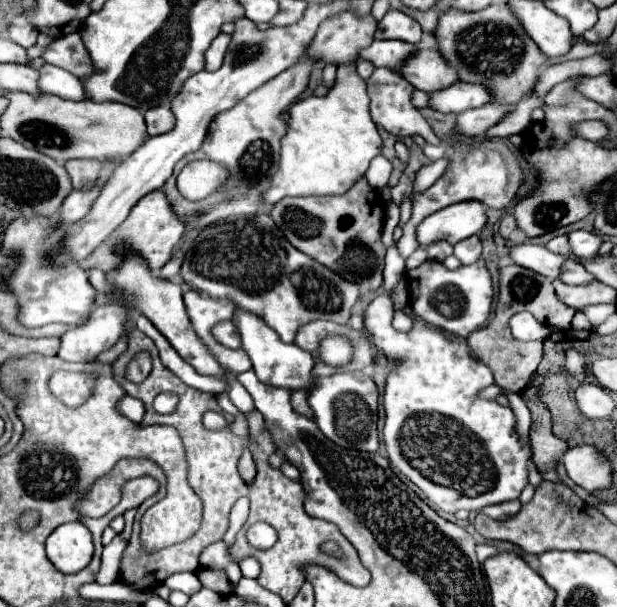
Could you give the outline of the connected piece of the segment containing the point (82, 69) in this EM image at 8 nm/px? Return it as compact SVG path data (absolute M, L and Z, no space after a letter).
M70 34L60 40L54 40L46 48L42 58L44 58L44 62L60 66L78 78L88 76L92 72L92 64L90 64L88 52L80 40L80 34Z

